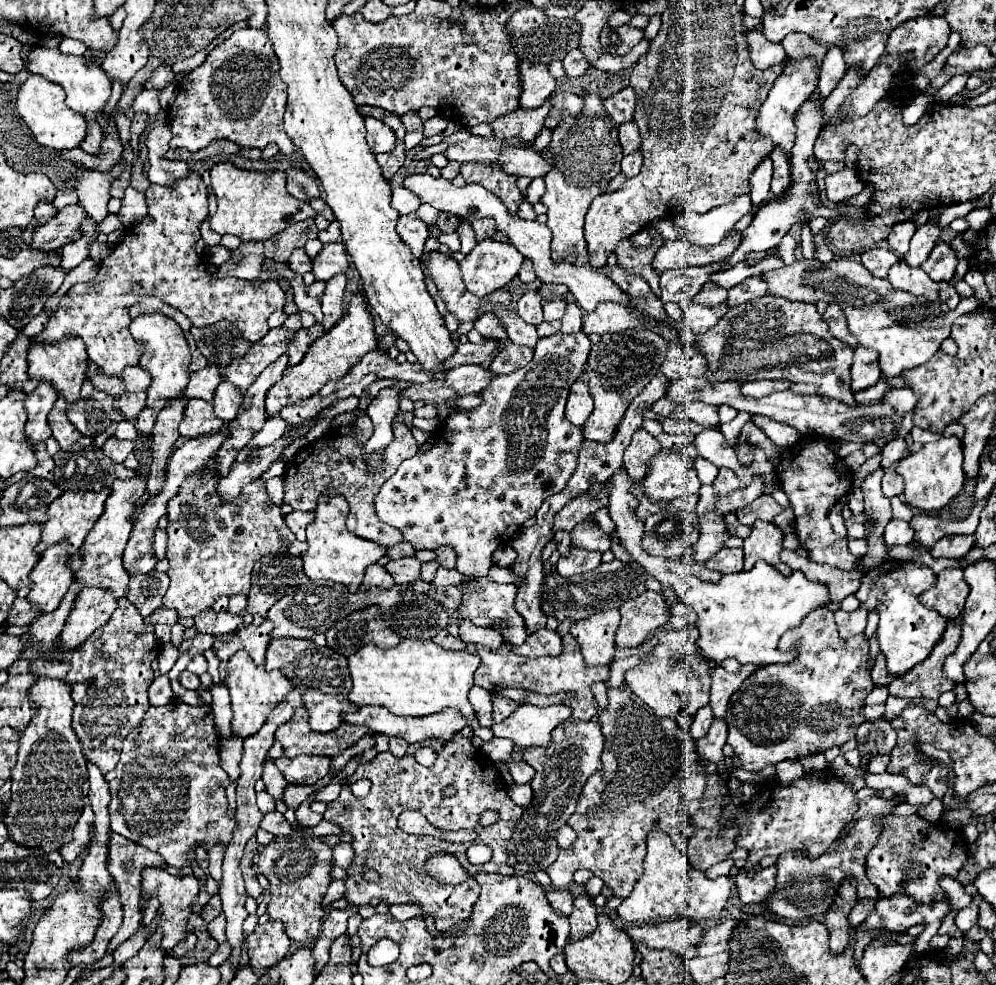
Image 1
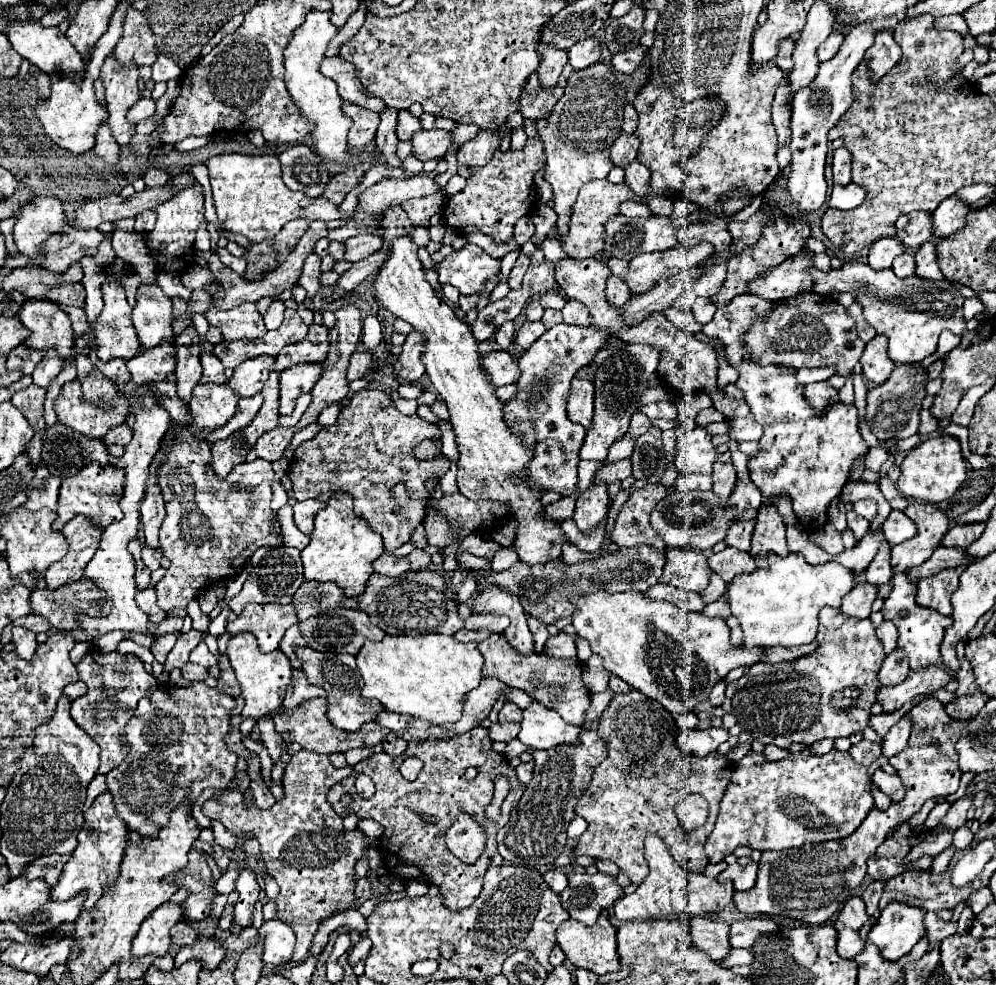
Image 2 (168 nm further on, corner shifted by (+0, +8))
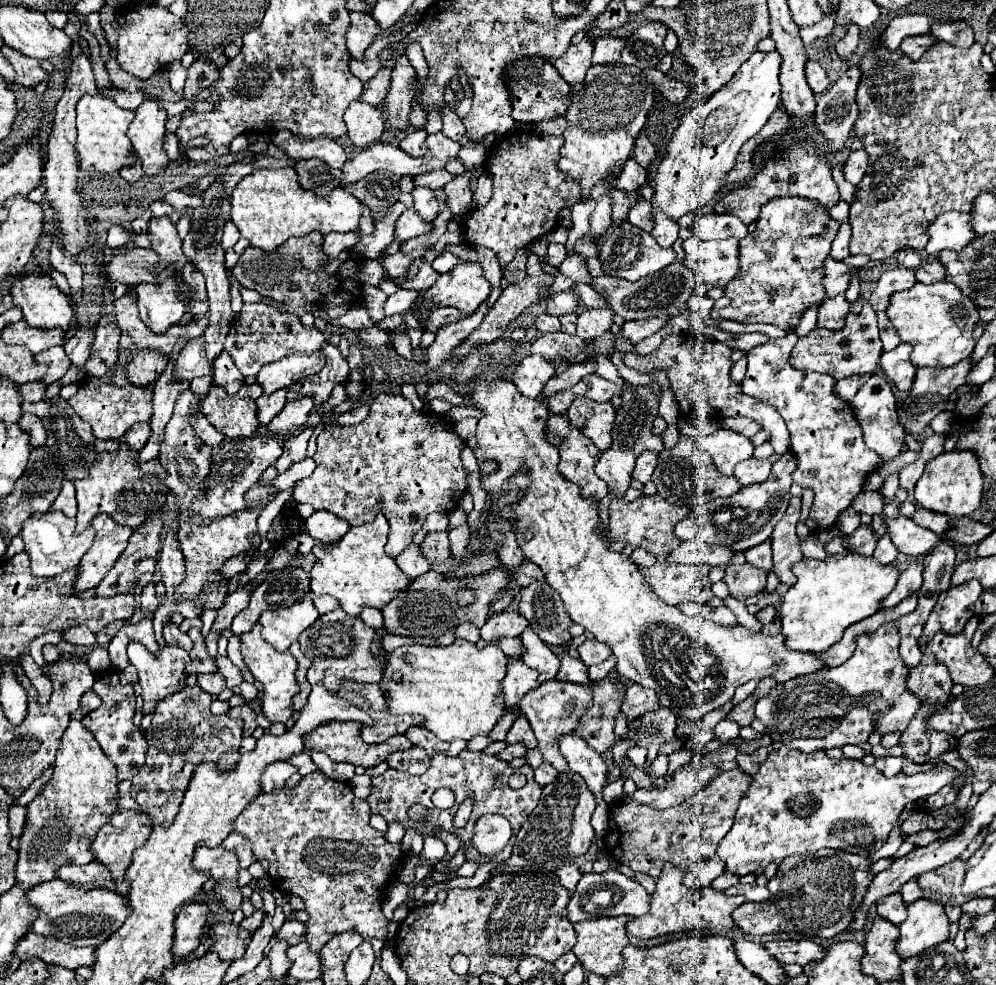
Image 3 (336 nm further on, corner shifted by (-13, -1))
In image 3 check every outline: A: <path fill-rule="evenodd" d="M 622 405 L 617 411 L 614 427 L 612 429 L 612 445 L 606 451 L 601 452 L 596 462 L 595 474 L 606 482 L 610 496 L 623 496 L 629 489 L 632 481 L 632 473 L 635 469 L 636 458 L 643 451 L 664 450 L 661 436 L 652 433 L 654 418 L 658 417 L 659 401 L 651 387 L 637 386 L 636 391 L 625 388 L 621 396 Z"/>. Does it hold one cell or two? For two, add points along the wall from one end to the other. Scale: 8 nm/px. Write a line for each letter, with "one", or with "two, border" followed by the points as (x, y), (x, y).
A: one

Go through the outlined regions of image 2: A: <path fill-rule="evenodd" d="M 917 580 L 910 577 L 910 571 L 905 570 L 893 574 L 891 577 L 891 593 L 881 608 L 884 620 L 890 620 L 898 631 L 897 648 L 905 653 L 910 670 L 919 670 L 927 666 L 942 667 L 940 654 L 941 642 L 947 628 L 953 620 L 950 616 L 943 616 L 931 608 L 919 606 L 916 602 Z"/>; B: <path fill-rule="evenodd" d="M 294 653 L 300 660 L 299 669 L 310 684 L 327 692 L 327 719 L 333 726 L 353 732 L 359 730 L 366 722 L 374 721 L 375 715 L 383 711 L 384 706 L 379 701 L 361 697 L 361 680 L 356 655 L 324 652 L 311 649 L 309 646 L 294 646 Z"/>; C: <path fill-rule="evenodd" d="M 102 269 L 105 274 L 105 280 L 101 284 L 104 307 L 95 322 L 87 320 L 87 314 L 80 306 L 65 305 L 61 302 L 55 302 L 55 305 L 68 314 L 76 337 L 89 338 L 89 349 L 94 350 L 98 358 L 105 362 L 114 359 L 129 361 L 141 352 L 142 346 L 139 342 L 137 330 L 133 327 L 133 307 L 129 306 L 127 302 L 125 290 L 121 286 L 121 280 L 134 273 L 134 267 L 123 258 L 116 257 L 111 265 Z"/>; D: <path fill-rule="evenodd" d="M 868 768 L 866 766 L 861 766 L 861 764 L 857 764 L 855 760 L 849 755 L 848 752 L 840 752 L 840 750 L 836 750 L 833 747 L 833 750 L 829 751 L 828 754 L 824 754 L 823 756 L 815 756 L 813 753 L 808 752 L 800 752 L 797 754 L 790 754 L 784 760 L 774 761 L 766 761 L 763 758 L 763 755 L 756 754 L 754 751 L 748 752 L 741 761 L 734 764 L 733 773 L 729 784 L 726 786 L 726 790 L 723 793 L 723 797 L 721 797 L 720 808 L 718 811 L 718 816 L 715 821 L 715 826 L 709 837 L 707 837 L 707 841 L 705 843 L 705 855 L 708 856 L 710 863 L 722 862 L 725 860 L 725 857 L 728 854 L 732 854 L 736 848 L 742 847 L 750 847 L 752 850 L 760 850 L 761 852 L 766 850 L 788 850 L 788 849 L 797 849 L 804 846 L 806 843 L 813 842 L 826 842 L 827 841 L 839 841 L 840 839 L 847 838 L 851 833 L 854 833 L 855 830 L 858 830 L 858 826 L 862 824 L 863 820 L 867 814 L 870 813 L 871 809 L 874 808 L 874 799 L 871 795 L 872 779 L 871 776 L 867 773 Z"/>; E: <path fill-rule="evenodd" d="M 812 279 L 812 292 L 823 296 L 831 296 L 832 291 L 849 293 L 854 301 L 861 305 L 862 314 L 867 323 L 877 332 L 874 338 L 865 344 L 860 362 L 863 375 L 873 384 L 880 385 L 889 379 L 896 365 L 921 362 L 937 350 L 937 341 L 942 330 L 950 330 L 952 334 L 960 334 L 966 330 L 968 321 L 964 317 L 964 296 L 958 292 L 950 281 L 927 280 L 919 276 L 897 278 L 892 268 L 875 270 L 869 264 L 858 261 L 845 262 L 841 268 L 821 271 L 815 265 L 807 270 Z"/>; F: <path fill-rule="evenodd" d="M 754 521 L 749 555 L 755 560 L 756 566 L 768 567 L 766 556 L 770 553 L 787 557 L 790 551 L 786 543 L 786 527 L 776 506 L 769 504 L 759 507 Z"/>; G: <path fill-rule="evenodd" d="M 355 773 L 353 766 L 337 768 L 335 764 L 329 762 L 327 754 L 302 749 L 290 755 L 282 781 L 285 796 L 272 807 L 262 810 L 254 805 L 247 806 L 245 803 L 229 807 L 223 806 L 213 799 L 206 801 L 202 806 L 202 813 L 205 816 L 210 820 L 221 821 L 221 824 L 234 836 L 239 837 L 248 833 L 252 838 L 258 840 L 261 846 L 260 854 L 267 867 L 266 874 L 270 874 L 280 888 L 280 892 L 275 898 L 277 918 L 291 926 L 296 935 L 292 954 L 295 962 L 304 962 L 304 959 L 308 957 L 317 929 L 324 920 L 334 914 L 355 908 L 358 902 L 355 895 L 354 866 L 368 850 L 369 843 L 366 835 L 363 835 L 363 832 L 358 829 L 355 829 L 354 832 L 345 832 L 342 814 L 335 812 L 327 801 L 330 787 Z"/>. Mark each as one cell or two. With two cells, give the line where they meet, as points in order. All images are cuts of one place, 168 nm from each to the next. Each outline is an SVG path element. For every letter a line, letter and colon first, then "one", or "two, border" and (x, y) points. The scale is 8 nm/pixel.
A: one
B: one
C: one
D: one
E: two, border (877, 335), (880, 334), (887, 340), (887, 355), (896, 364)
F: one
G: one

